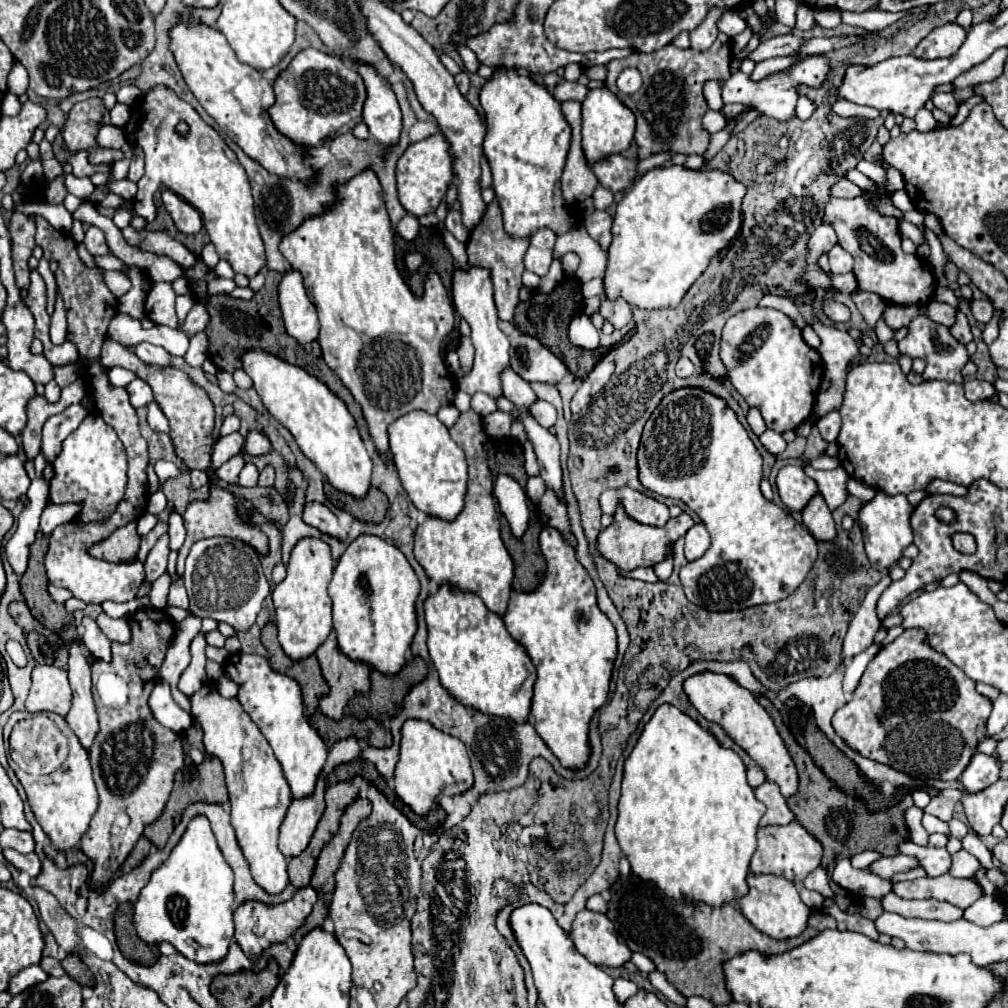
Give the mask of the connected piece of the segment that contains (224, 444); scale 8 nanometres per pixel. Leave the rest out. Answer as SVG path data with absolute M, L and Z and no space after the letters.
M239 432L218 439L218 446L222 453L216 453L216 444L212 452L212 469L216 471L223 463L239 454L244 444L244 438Z

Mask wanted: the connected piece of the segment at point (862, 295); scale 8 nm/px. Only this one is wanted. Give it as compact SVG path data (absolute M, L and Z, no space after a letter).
M859 288L851 294L851 298L853 298L853 302L857 304L857 308L861 310L865 322L867 322L871 328L875 328L877 320L881 318L881 312L883 312L883 308L885 308L885 302L883 302L877 294L869 294L869 292L863 292L863 290L859 290Z

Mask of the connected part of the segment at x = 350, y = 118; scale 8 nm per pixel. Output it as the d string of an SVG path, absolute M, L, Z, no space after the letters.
M315 48L301 50L285 72L275 80L275 104L269 114L275 128L297 144L329 144L339 132L351 130L361 122L363 102L367 98L359 72L339 56L329 56Z

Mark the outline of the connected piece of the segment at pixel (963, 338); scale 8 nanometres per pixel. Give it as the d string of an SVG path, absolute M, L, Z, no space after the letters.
M957 312L957 324L951 328L951 334L953 334L961 344L967 344L967 342L973 340L973 334L971 334L971 328L969 328L969 324L967 324L967 318L965 318L961 312Z

